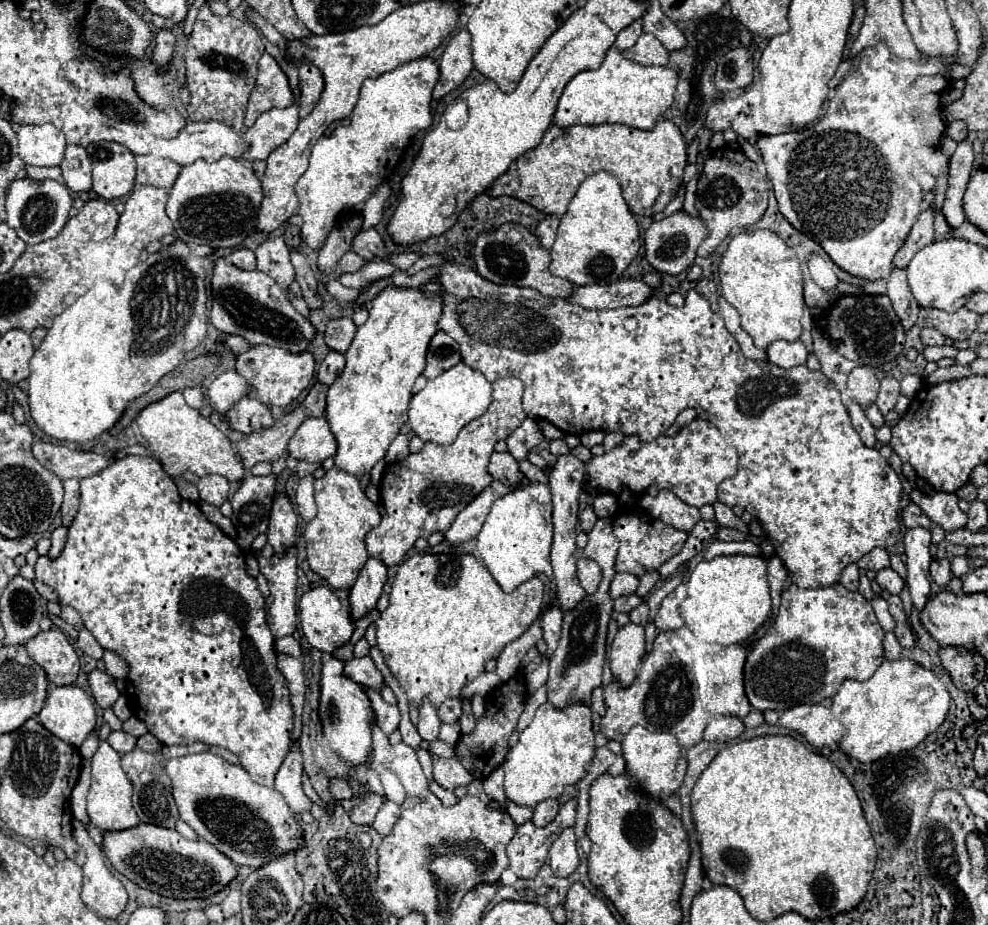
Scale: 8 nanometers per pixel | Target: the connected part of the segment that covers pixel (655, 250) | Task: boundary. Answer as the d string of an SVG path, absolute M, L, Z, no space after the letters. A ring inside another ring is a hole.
M677 211L661 221L655 221L645 231L645 257L651 263L651 267L659 273L671 273L677 275L685 269L689 269L697 257L697 247L705 239L707 229L705 223L699 217L691 217L685 211Z

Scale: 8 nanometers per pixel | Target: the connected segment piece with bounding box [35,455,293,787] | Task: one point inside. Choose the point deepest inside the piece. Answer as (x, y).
(154, 581)

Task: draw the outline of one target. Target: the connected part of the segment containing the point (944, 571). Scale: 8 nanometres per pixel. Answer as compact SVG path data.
M935 559L931 563L931 577L933 577L933 581L937 585L941 585L941 587L947 585L951 581L951 577L953 577L953 573L951 573L951 561L947 561L947 559Z

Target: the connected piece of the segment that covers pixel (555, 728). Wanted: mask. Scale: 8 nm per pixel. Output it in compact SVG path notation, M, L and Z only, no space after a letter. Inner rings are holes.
M543 703L535 719L521 731L519 741L505 757L505 795L509 801L525 807L535 807L547 797L559 797L565 785L573 785L585 777L591 759L595 757L595 733L593 713L587 705L575 703L563 709L555 709L551 703Z

